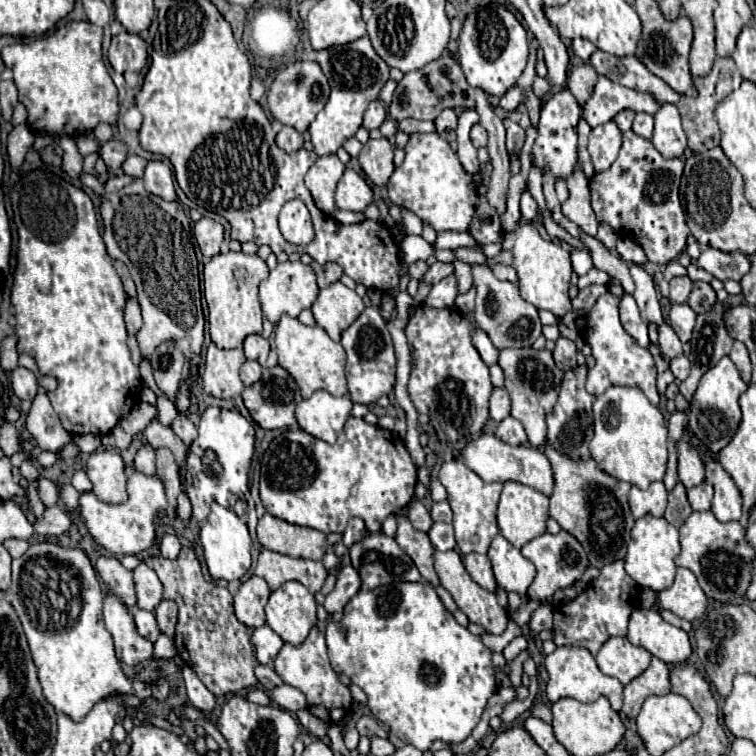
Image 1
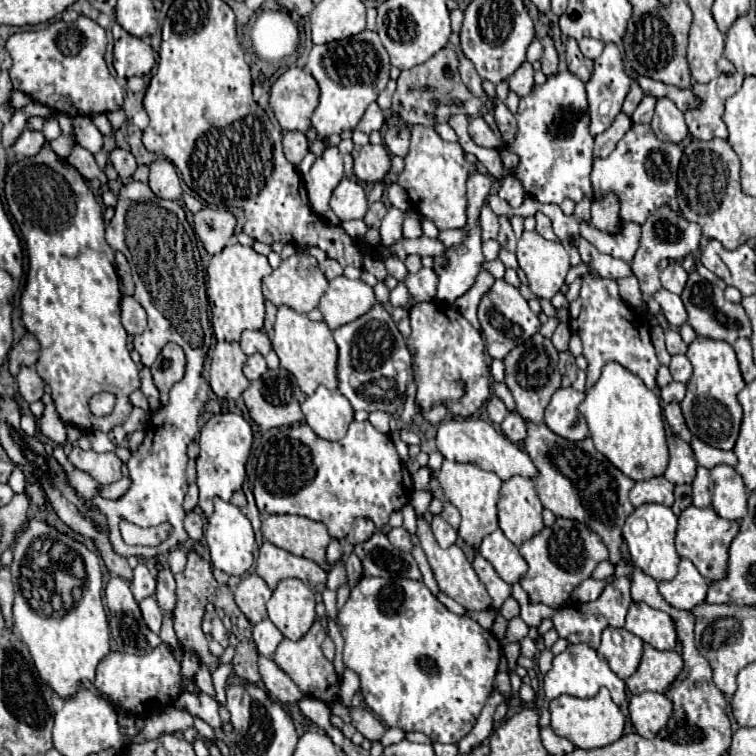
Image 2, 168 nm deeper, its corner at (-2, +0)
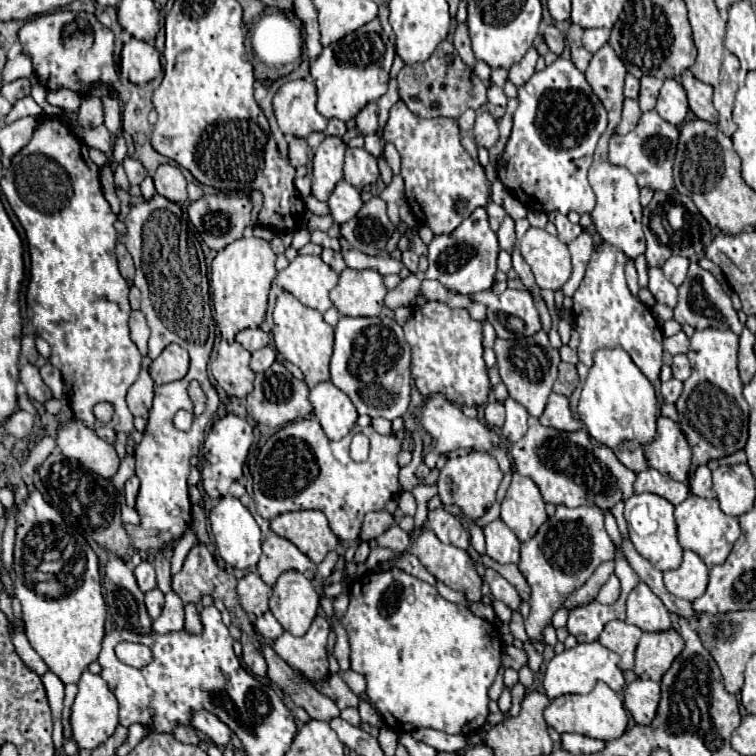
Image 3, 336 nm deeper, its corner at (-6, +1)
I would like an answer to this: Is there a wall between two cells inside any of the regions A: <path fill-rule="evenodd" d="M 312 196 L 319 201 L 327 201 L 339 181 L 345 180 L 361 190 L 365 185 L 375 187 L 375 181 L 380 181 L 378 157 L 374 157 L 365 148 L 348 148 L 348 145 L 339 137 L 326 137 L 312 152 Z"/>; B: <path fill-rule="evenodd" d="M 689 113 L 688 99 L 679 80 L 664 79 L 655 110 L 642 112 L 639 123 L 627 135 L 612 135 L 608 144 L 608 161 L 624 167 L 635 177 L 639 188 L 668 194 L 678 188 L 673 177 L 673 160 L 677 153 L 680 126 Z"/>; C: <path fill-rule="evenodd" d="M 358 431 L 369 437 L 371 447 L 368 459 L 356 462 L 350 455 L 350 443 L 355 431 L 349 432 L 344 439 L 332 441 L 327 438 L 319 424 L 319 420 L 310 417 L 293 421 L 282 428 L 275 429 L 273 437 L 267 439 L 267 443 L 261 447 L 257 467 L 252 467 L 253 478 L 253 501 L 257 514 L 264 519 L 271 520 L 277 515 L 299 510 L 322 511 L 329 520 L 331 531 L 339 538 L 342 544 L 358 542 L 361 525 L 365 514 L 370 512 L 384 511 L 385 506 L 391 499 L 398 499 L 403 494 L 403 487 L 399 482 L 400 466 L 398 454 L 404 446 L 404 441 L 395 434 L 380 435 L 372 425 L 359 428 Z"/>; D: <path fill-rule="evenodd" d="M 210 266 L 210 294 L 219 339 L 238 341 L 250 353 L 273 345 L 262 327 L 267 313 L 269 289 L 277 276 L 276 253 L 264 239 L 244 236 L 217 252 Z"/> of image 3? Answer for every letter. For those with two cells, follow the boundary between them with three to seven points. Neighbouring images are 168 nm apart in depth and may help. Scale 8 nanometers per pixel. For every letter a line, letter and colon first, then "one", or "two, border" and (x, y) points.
A: two, border (348, 148), (343, 155), (344, 179)
B: two, border (656, 110), (664, 120), (679, 128)
C: one
D: two, border (261, 327), (243, 328), (235, 336), (236, 339)

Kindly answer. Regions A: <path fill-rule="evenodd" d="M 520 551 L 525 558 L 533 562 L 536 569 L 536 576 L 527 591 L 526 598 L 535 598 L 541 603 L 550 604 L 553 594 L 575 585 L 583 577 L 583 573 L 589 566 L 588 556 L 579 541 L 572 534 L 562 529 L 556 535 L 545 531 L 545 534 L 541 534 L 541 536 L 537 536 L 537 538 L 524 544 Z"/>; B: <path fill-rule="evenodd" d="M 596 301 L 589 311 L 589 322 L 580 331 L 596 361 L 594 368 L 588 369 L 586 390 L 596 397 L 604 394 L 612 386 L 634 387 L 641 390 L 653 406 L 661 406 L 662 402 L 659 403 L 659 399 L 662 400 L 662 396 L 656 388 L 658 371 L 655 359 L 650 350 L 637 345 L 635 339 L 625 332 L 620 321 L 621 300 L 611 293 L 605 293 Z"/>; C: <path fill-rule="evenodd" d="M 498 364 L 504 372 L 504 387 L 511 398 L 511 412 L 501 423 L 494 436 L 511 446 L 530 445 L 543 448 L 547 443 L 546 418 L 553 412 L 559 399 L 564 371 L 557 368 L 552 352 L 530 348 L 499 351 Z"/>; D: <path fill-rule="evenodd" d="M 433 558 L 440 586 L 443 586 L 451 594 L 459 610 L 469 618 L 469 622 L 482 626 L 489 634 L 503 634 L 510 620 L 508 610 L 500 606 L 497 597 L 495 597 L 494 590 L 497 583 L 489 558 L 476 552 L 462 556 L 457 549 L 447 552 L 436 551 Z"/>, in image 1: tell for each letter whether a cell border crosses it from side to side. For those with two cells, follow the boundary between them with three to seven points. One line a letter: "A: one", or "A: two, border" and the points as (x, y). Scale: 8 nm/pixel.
A: one
B: one
C: two, border (509, 415), (512, 415), (522, 426), (526, 434), (527, 443)
D: two, border (463, 556), (461, 558), (462, 564), (467, 573), (482, 587), (493, 592)

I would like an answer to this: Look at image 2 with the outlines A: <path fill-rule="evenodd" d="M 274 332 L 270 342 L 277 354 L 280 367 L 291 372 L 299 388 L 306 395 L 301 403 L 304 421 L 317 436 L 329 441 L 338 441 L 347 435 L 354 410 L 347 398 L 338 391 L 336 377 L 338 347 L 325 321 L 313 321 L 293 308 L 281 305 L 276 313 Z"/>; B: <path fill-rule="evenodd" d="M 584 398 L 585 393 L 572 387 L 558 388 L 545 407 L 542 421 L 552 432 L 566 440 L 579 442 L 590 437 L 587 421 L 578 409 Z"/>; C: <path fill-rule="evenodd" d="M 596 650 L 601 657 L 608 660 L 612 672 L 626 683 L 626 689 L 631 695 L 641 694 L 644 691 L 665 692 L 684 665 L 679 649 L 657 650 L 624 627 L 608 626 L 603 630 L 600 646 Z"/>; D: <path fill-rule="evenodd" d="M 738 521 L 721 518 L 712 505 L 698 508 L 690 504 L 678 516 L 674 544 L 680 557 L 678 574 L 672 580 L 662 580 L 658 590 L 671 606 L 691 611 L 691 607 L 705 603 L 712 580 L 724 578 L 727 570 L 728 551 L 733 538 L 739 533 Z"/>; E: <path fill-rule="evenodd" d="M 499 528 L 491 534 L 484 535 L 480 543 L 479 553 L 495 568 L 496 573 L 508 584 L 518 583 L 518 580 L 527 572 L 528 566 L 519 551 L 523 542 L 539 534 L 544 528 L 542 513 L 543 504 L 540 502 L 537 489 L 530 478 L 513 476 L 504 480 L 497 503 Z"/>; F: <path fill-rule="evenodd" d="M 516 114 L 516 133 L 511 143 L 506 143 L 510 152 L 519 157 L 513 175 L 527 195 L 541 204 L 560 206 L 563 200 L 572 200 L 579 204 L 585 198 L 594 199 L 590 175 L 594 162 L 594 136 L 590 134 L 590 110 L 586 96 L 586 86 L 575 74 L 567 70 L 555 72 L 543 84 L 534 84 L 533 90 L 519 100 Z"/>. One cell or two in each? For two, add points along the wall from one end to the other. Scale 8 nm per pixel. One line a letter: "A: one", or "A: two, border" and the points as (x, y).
A: two, border (337, 390), (329, 389), (321, 384), (313, 393), (306, 395)
B: one
C: two, border (644, 643), (638, 665), (623, 680)
D: two, border (680, 558), (686, 557), (709, 583)
E: two, border (499, 527), (508, 538), (518, 547)
F: one

